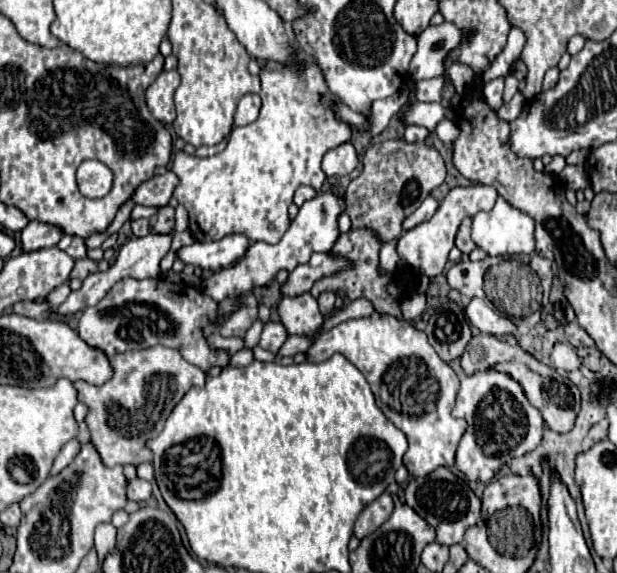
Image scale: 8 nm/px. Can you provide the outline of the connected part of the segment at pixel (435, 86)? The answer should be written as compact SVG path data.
M443 76L417 82L417 100L421 102L439 102L441 100L441 90L443 90L445 78Z

